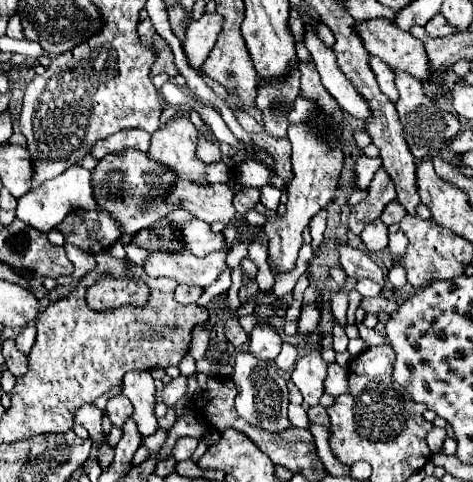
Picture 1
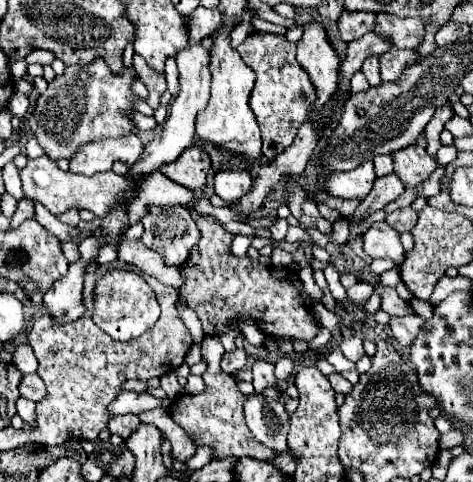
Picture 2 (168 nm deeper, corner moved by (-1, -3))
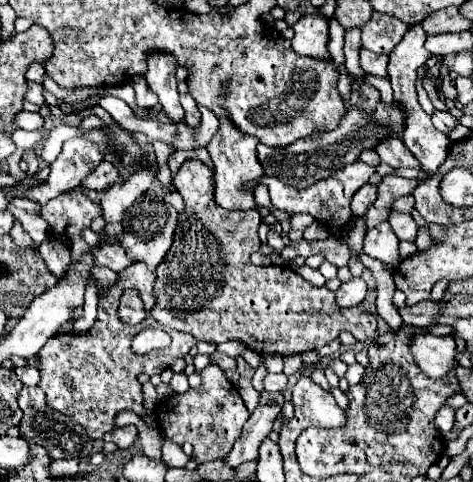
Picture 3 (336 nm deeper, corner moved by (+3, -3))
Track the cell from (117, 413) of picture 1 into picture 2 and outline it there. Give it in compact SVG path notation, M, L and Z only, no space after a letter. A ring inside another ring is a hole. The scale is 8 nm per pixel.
M124 414L124 416L110 418L110 422L108 422L108 430L110 430L112 434L122 436L122 438L126 440L126 438L138 428L138 424L140 424L140 420L138 420L136 414Z

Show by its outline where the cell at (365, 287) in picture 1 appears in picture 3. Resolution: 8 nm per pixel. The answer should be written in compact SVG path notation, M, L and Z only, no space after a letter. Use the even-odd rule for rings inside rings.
M350 278L336 290L336 302L340 308L358 306L366 296L366 282L362 278Z

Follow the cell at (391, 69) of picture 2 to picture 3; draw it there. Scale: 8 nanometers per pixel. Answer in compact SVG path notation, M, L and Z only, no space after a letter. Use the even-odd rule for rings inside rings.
M360 50L360 66L364 68L366 74L374 74L384 78L386 76L386 66L388 66L388 56L384 54L372 54L370 50Z

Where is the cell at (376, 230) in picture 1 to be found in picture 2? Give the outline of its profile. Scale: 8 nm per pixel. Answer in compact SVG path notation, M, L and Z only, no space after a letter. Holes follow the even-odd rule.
M374 222L362 236L364 252L370 258L388 258L398 266L404 262L404 248L398 232L386 222Z

